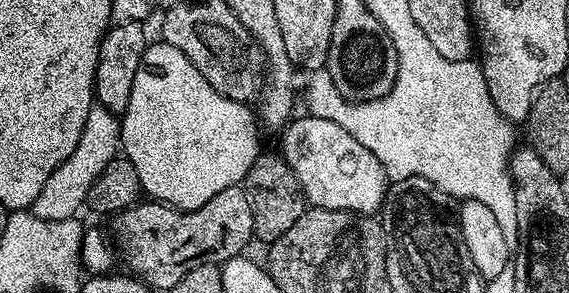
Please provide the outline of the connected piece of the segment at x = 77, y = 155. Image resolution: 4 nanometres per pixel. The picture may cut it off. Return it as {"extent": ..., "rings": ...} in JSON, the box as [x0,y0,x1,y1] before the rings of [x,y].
{"extent":[31,106,121,220],"rings":[[[94,106],[90,114],[86,114],[86,126],[82,126],[82,138],[78,138],[78,146],[74,146],[74,154],[66,158],[46,178],[46,186],[42,186],[42,194],[34,198],[31,211],[43,220],[70,220],[77,215],[76,211],[85,207],[90,186],[94,186],[94,178],[110,166],[110,162],[121,151],[120,146],[120,121],[117,113]]]}

